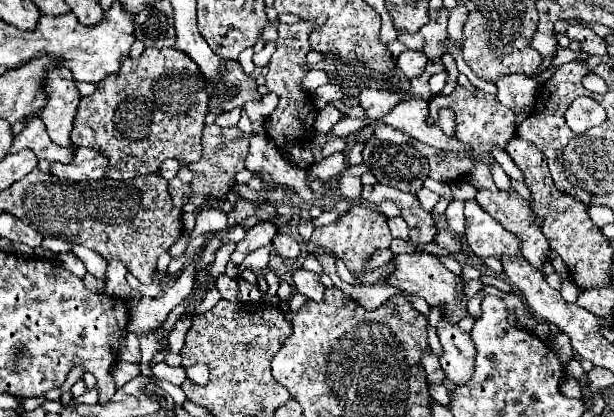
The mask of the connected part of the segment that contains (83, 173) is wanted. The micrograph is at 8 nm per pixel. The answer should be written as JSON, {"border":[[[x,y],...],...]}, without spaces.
{"border":[[[77,148],[77,158],[71,164],[61,162],[51,164],[51,174],[71,182],[101,180],[107,176],[107,170],[109,170],[109,158],[91,148]]]}

